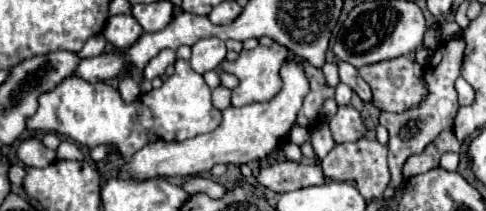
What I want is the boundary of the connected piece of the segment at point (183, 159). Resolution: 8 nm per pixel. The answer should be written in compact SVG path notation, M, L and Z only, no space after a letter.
M288 60L280 70L283 87L278 96L274 96L268 102L256 102L242 108L226 108L222 112L222 122L216 130L200 134L190 140L156 140L152 144L146 144L142 150L138 150L130 162L126 162L124 170L128 176L136 178L156 178L156 176L196 176L210 172L216 164L244 164L252 160L260 160L268 156L278 142L286 136L286 132L292 128L298 110L302 108L302 100L308 94L308 78L304 76L304 68L298 62Z

